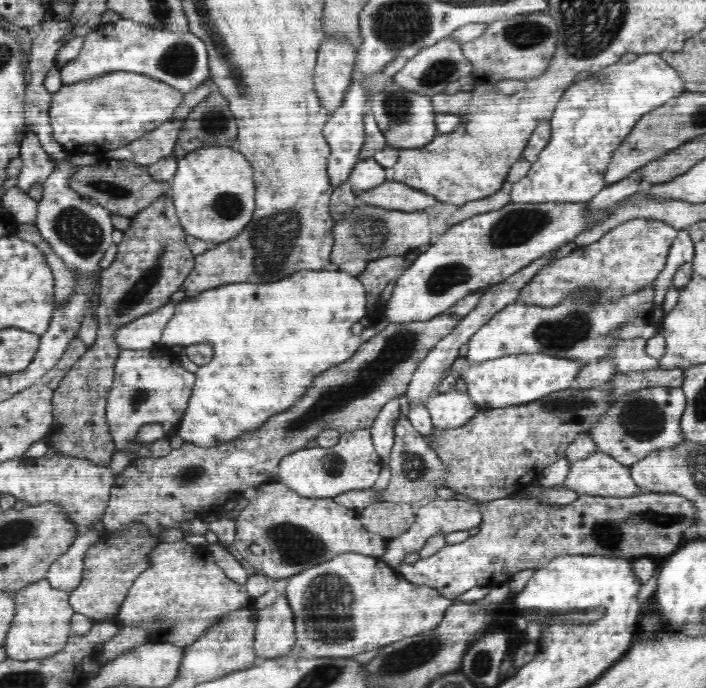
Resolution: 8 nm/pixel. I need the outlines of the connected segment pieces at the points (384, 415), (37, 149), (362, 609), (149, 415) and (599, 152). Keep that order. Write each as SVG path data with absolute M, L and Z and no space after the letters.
M388 401L379 411L370 429L373 437L373 445L377 450L383 464L391 459L391 452L394 446L394 431L396 419L400 416L400 408L395 401Z
M30 130L22 140L20 159L22 167L15 187L21 194L27 194L34 185L43 183L57 168L57 162L41 146L38 137Z
M355 552L339 554L287 580L285 596L296 615L297 647L308 657L353 657L433 630L443 619L446 609L454 603L430 586L416 586L404 581L398 571L383 564L380 557Z
M162 342L147 349L120 350L118 358L115 360L114 370L113 385L106 402L106 420L109 422L111 437L117 450L121 450L123 453L129 453L136 458L150 456L149 447L137 438L138 431L146 423L171 422L178 425L191 397L197 375L182 368L177 356Z
M661 53L641 54L627 63L615 62L567 88L550 120L550 142L532 163L528 174L510 186L508 193L512 203L588 202L606 186L603 171L610 164L611 155L622 144L620 140L630 134L640 116L653 113L659 106L666 105L666 102L687 92L685 79L662 58Z

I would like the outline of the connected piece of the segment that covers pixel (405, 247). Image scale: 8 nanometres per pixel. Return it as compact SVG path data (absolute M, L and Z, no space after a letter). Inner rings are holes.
M358 203L345 220L335 222L332 228L334 244L331 262L355 277L370 261L380 258L408 254L408 252L433 241L430 218L423 210L401 211Z

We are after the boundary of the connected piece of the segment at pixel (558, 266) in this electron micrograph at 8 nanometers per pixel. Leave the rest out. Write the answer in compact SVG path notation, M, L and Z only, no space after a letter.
M631 219L603 234L596 242L578 246L568 256L550 262L524 285L518 298L524 303L551 307L582 287L596 287L615 297L638 291L656 280L678 232L669 223L657 219Z

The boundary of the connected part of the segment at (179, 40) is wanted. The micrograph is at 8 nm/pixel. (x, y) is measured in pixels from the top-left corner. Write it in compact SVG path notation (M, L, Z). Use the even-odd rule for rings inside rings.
M121 18L116 23L101 23L84 38L85 45L78 58L59 70L63 85L86 82L86 79L114 71L126 71L161 79L161 82L177 87L177 90L186 94L212 77L205 42L189 30L171 31Z

